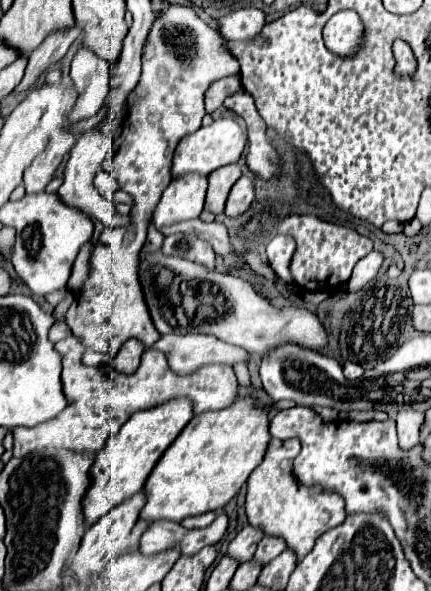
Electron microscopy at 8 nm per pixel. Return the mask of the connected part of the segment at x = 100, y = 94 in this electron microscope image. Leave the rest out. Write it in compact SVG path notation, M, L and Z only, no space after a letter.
M85 44L79 46L69 74L79 92L79 100L65 124L71 124L75 120L93 116L98 112L105 104L109 92L109 78L111 78L109 62L101 60L91 48L85 48Z

